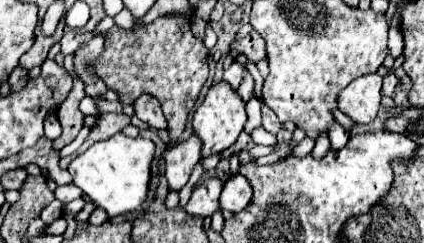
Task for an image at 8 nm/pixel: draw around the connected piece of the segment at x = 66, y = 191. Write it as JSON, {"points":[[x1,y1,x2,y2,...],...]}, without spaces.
{"points":[[63,184,63,186,57,186,57,190,55,190,55,198,61,200,63,204,67,204,79,196,81,196,81,190,75,184]]}

